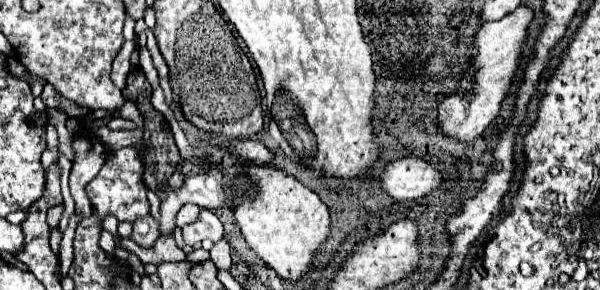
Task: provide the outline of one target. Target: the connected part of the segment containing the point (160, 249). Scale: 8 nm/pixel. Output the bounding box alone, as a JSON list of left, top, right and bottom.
[119,234,187,264]

